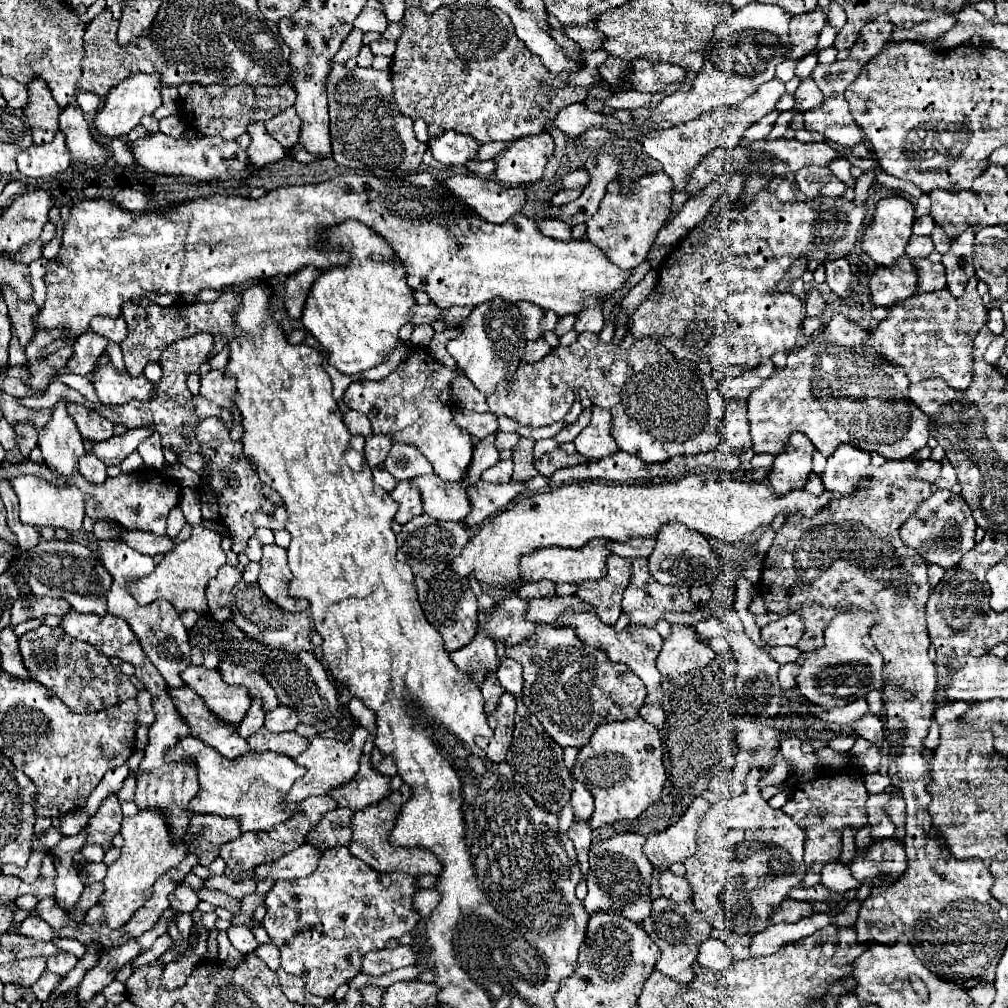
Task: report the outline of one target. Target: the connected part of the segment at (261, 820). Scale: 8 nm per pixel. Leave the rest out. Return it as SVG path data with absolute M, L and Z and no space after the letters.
M184 736L164 754L166 762L194 762L200 778L200 792L188 804L188 812L196 814L218 814L222 818L236 818L240 822L242 832L258 832L270 830L280 824L280 818L290 818L290 812L280 812L278 802L284 802L286 790L294 784L294 780L302 778L306 770L298 766L292 758L274 752L254 752L250 758L224 758L214 752L210 746L202 744L192 736Z

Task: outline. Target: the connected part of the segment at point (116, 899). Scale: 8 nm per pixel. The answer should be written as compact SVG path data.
M140 810L136 816L124 818L122 836L124 836L122 854L114 864L108 866L106 878L102 880L104 892L98 902L104 908L102 924L106 924L108 928L124 926L132 918L132 914L152 896L154 882L170 868L178 866L188 852L186 838L184 842L178 844L172 842L166 818L160 814L160 810Z

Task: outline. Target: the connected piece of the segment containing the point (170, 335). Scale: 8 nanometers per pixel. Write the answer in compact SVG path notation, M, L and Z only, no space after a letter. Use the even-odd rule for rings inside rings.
M226 290L218 300L214 302L196 302L188 306L158 306L154 302L126 302L122 308L122 316L128 324L128 338L120 342L124 364L130 376L140 376L146 368L146 364L160 360L162 352L176 340L188 338L198 332L210 332L214 338L222 336L230 342L234 338L234 310L238 310L240 294ZM148 326L148 330L144 328Z

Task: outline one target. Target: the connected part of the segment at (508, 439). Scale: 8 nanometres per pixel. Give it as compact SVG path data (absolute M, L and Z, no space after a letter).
M498 430L494 436L496 436L494 446L496 446L498 450L512 450L512 448L516 446L518 438L520 438L516 432L502 432L502 430Z

